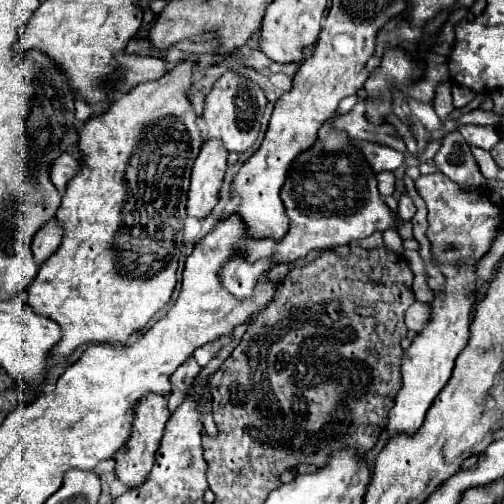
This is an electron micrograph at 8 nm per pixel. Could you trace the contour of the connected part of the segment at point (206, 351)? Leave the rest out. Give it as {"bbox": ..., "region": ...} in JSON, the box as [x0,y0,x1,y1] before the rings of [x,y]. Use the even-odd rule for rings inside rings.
{"bbox":[194,336,233,367],"region":[[[222,336],[216,339],[212,343],[206,343],[206,345],[202,345],[200,349],[196,349],[194,351],[194,357],[196,357],[196,361],[202,365],[202,367],[206,367],[206,363],[216,355],[216,353],[226,344],[233,341],[233,336]]]}

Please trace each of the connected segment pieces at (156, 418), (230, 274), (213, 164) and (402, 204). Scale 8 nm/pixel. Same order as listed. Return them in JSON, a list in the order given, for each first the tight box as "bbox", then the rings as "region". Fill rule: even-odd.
[{"bbox":[116,395,170,487],"region":[[[144,395],[136,407],[134,407],[134,413],[132,413],[132,427],[130,427],[130,437],[128,441],[124,443],[124,447],[120,451],[116,451],[116,475],[122,483],[126,483],[128,487],[136,487],[140,485],[146,477],[148,477],[148,471],[152,469],[154,465],[154,455],[156,455],[156,449],[160,445],[160,439],[164,435],[164,429],[166,429],[166,423],[170,419],[170,409],[168,409],[168,401],[164,395]]]},{"bbox":[220,255,272,299],"region":[[[232,255],[222,271],[220,271],[220,281],[222,285],[236,297],[236,299],[248,299],[254,289],[256,289],[256,283],[260,281],[262,275],[266,275],[272,267],[272,259],[258,259],[254,263],[250,263],[246,259],[246,255]]]},{"bbox":[186,141,228,217],"region":[[[204,141],[192,167],[186,211],[190,217],[206,217],[218,201],[218,191],[228,167],[228,153],[220,141]]]},{"bbox":[398,197,416,219],"region":[[[402,197],[402,199],[398,201],[398,215],[400,215],[402,219],[412,219],[414,213],[416,213],[414,201],[412,201],[410,197]]]}]

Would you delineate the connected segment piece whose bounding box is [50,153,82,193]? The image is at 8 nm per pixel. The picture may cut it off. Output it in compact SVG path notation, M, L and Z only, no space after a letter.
M60 155L58 157L58 163L54 163L54 167L50 169L50 175L54 179L54 185L58 187L60 193L66 191L66 185L68 181L82 169L82 163L78 159L74 159L72 155Z

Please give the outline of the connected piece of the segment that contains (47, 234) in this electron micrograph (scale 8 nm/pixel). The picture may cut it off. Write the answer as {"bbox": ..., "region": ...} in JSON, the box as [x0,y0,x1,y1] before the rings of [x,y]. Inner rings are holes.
{"bbox":[32,221,62,265],"region":[[[56,221],[46,223],[46,227],[42,227],[38,231],[38,235],[34,237],[32,243],[32,253],[34,253],[34,261],[40,265],[44,263],[60,245],[62,239],[62,229],[56,225]]]}

